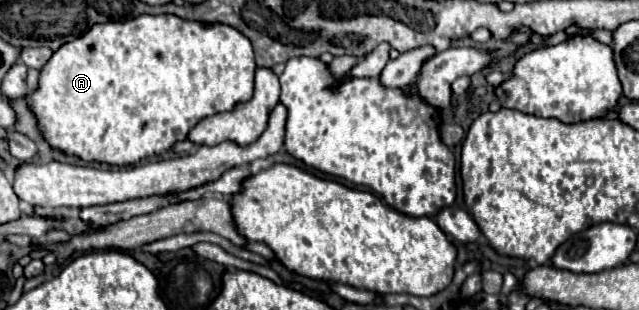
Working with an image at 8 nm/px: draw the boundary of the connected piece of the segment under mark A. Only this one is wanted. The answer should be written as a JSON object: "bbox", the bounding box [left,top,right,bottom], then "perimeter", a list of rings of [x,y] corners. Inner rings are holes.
{"bbox":[31,16,255,166],"perimeter":[[[137,16],[131,20],[123,22],[107,22],[107,24],[95,24],[89,32],[83,36],[75,38],[73,42],[63,44],[53,58],[45,64],[45,68],[39,74],[39,88],[31,94],[31,110],[35,112],[39,120],[39,128],[45,136],[45,140],[53,146],[59,148],[67,154],[81,156],[83,160],[97,160],[97,162],[107,162],[111,166],[127,166],[127,164],[137,164],[143,158],[151,158],[161,154],[163,150],[171,150],[171,146],[179,140],[185,140],[189,130],[203,118],[219,114],[219,112],[231,112],[237,104],[243,104],[251,100],[253,96],[253,76],[255,76],[255,58],[253,58],[253,48],[251,42],[235,28],[225,26],[225,24],[203,24],[203,22],[191,22],[183,20],[179,16]]]}

